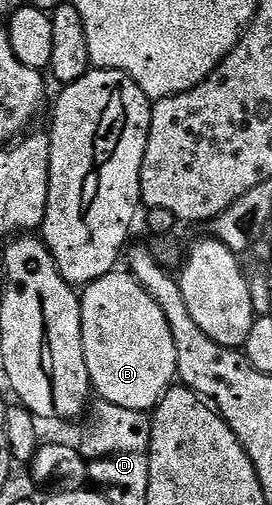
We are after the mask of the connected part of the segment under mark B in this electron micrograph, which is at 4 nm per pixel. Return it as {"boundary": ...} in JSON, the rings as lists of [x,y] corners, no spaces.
{"boundary":[[[115,272],[97,278],[81,291],[82,347],[84,364],[88,364],[88,376],[93,393],[108,404],[120,404],[120,408],[153,411],[167,390],[178,378],[178,357],[172,332],[160,304],[135,280],[129,272]]]}

